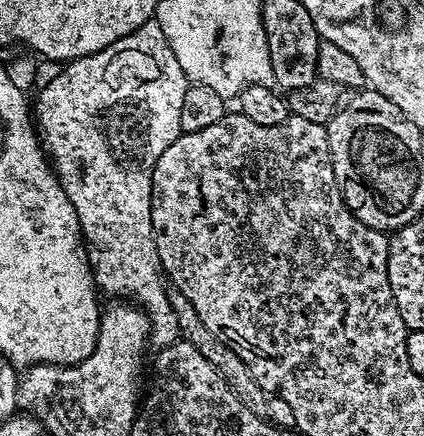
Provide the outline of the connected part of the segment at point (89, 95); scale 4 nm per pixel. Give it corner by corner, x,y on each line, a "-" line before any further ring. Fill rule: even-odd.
151,18
148,22
144,22
144,26
140,26
136,30
132,30
132,34
128,34
124,38
120,38
116,42
112,42
112,46
104,46
104,50
93,52
87,56
81,56
78,60
71,60
60,70
52,82
48,86
44,86
37,93
38,108
36,104
36,124
40,129
41,139
44,141
45,147
48,149
51,157
59,156
66,164
75,164
78,172
82,175
82,184
78,180
70,180
74,176
74,172
70,168
66,168
60,172
62,179
62,188
68,194
68,198
72,202
72,206
78,215
78,222
82,226
82,239
88,249
90,257
90,266
94,270
95,285
103,293
107,292
110,296
131,296
133,303
146,313
147,319
150,320
150,338
149,343
155,349
167,348
170,344
175,344
180,338
178,331
178,323
176,322
176,314
172,310
172,302
167,285
164,283
163,273
160,271
157,255
154,251
154,231
152,230
152,218
150,217
150,199
152,198
152,174
156,162
160,158
160,154
164,154
164,150
168,150
168,146
172,146
172,142
176,142
176,138
182,135
182,127
180,126
180,110
184,103
184,94
188,87
188,81
184,70
180,70
180,62
176,62
176,54
172,54
172,46
170,40
164,38
164,30
160,30
158,21

